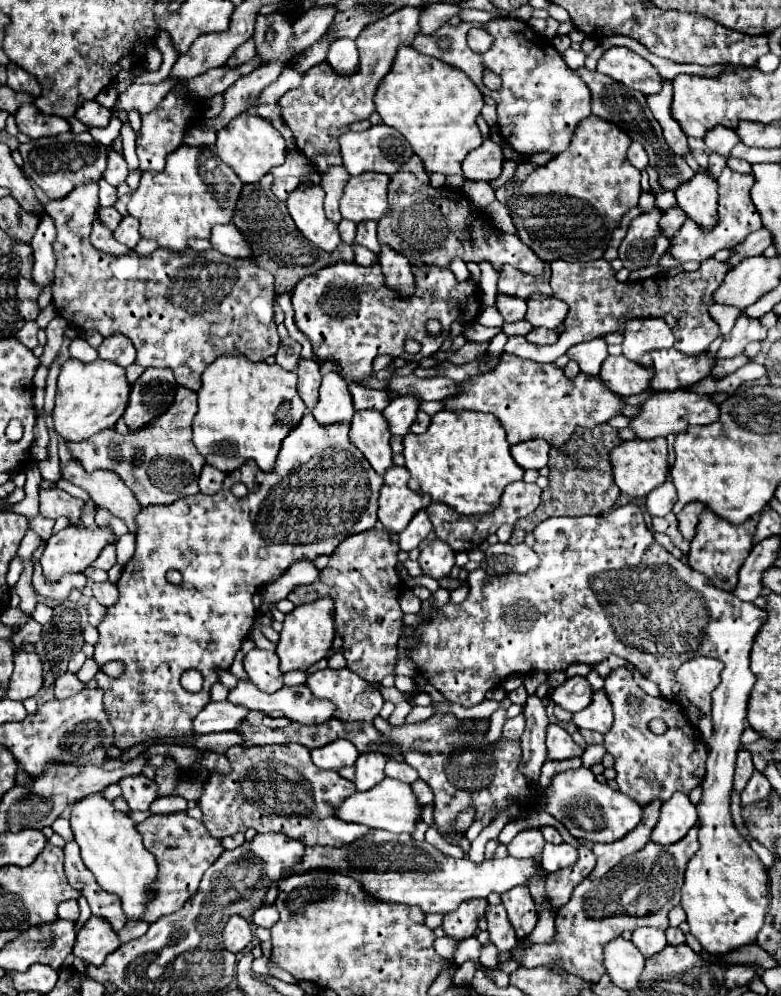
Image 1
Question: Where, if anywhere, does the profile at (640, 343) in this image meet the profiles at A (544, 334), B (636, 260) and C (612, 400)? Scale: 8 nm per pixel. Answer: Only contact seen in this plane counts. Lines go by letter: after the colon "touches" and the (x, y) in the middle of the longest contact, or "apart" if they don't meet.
A: apart
B: apart
C: apart

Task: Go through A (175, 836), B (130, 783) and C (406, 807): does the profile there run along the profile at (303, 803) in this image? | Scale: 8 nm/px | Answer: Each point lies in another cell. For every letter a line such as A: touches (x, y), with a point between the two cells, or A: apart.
A: touches (208, 831)
B: apart
C: touches (346, 821)

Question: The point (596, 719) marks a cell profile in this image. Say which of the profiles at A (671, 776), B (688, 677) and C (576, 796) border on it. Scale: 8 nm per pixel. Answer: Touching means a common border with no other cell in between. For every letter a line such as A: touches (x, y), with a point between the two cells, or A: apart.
A: touches (612, 710)
B: apart
C: apart

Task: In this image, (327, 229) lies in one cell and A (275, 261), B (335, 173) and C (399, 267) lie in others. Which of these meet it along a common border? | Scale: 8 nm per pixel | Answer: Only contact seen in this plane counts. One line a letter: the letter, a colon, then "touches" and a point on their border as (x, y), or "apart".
A: touches (304, 235)
B: touches (323, 205)
C: apart

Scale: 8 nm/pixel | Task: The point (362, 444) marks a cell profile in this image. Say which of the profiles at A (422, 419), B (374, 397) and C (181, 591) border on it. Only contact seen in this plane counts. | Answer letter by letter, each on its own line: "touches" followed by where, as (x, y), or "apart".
A: apart
B: touches (369, 409)
C: touches (362, 452)

